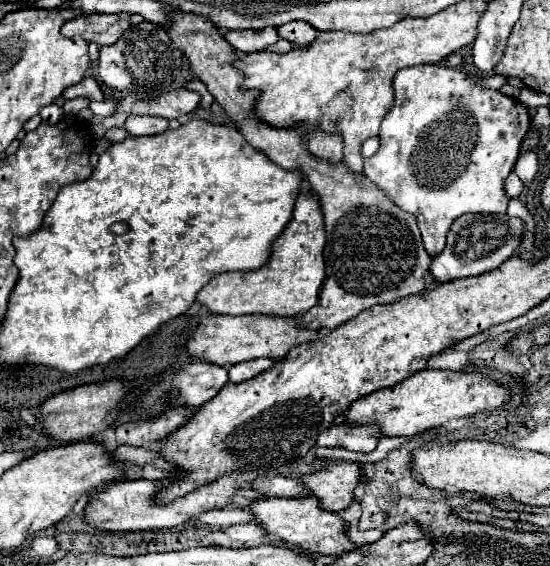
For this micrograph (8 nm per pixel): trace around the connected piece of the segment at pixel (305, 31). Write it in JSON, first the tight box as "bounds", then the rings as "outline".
{"bounds":[276,22,318,46],"outline":[[[288,22],[286,26],[280,26],[276,30],[280,38],[292,42],[294,46],[308,46],[318,36],[318,30],[314,30],[306,22]]]}

